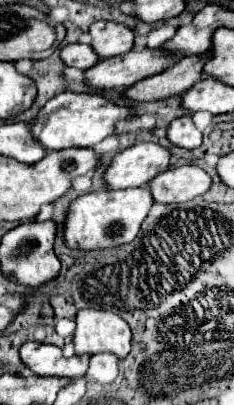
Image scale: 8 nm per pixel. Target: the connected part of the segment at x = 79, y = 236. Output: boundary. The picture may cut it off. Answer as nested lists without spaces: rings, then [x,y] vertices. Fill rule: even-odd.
[[[149,185],[135,189],[107,189],[107,191],[81,195],[69,207],[65,241],[69,247],[79,247],[79,249],[105,249],[105,247],[129,243],[137,237],[139,227],[153,203],[155,201]]]

